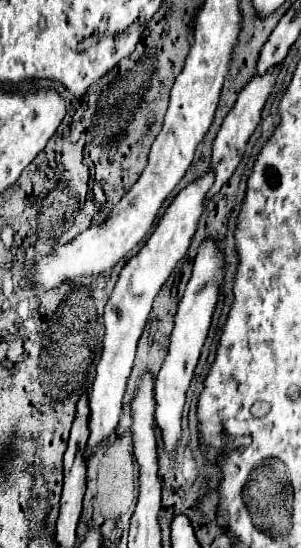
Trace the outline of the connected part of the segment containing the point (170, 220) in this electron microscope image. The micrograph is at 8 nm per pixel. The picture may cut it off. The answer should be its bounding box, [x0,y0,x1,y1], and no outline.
[86,174,212,458]

